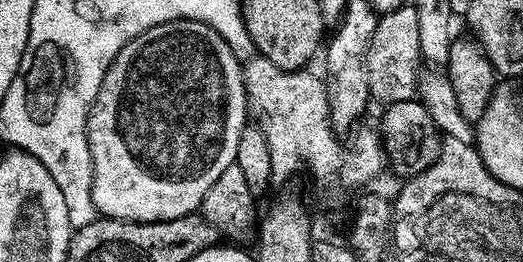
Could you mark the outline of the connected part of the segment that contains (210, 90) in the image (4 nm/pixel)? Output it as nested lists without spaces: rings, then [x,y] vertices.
[[[166,22],[160,26],[149,28],[141,36],[137,36],[129,44],[125,44],[125,48],[121,48],[121,52],[113,60],[113,64],[108,68],[105,80],[99,89],[99,95],[95,97],[95,105],[92,106],[90,114],[87,116],[87,129],[85,131],[85,145],[89,151],[89,165],[91,168],[91,195],[93,196],[93,204],[96,211],[104,218],[120,218],[122,222],[168,222],[174,218],[184,218],[187,214],[195,214],[197,208],[203,205],[203,191],[213,188],[213,180],[217,180],[217,176],[221,172],[225,172],[227,166],[235,165],[235,141],[239,139],[239,131],[241,122],[235,119],[235,110],[231,107],[232,91],[229,89],[229,78],[225,73],[225,58],[219,55],[219,46],[224,45],[223,37],[221,37],[212,26],[207,26],[204,22]]]

